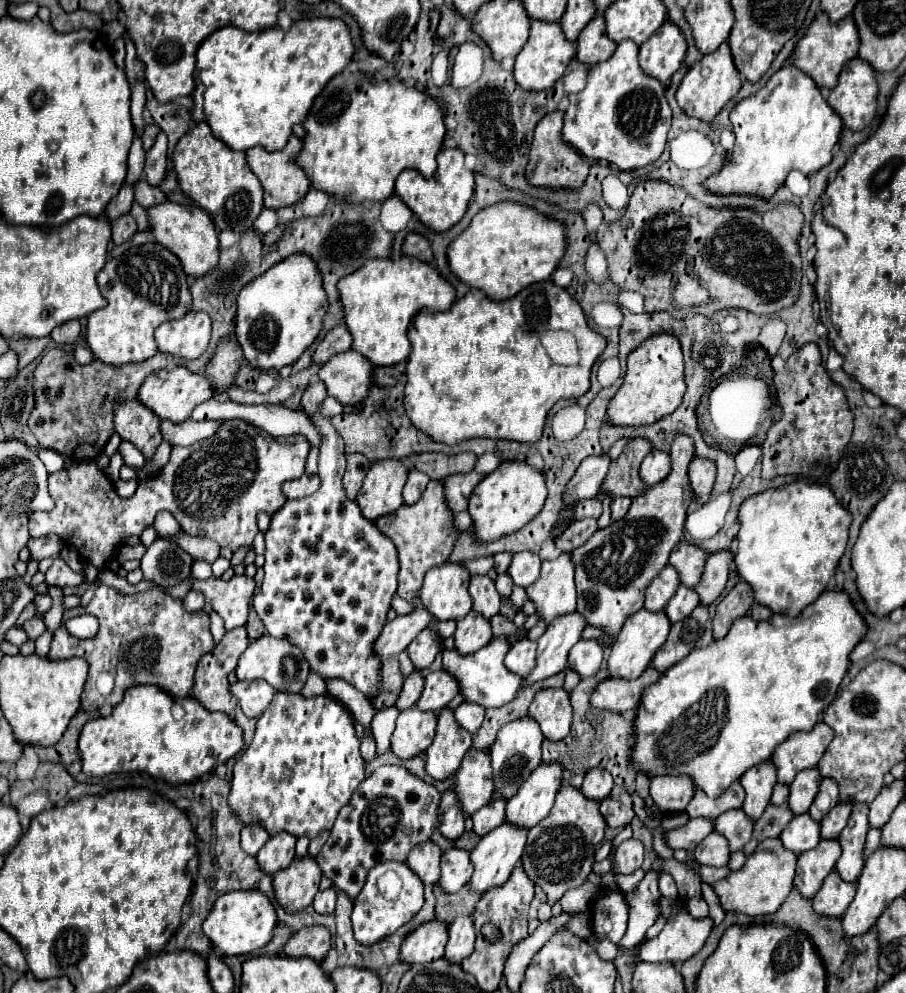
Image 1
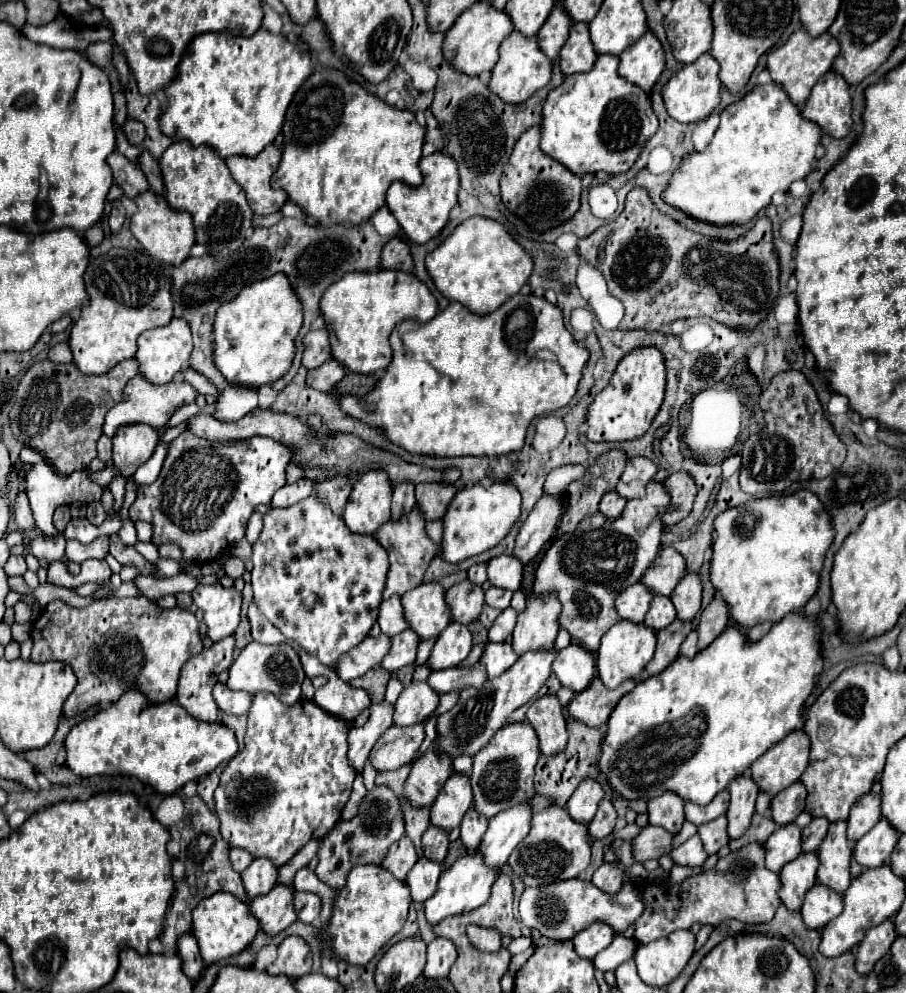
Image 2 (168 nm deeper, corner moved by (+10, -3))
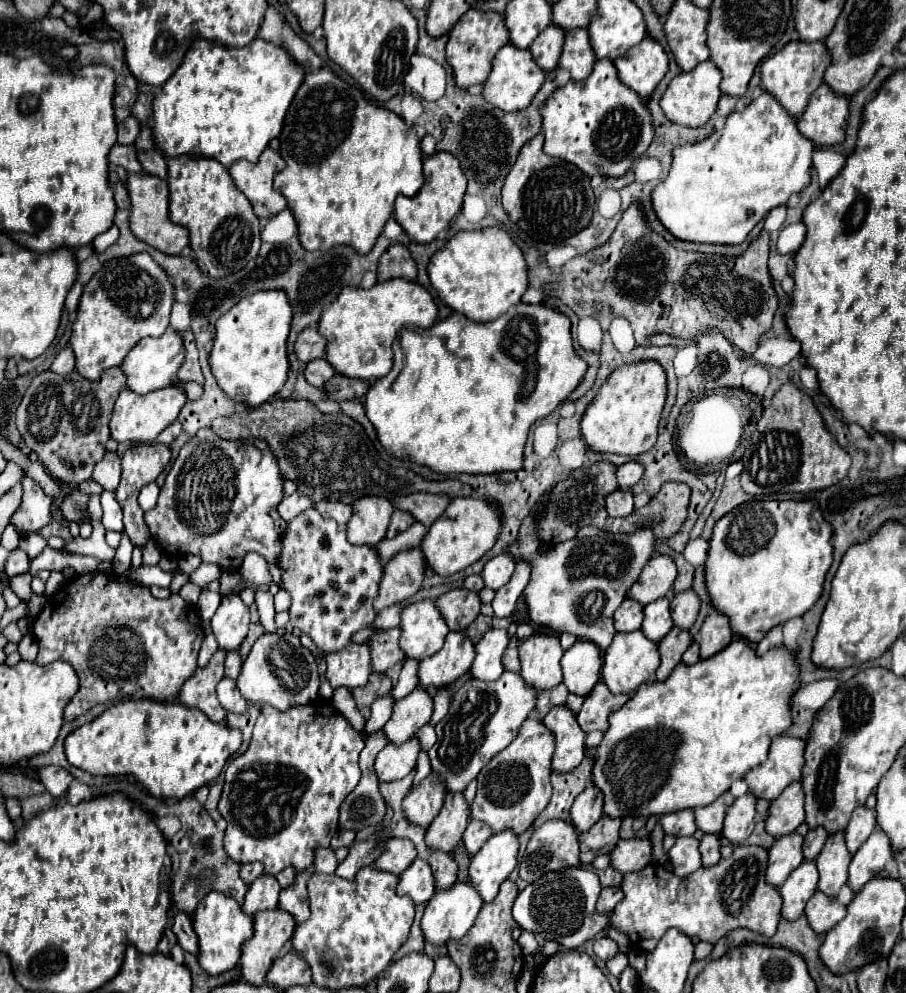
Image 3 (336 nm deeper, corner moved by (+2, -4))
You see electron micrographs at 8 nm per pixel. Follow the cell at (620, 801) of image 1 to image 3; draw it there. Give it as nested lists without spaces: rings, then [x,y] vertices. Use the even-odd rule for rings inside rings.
[[[604,814],[586,834],[580,834],[580,860],[590,864],[596,856],[608,854],[620,840],[620,818]]]

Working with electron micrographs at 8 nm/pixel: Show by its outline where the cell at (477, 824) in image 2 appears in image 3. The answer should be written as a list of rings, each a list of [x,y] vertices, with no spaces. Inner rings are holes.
[[[472,818],[470,824],[466,826],[466,832],[464,832],[462,840],[464,840],[464,846],[470,852],[470,856],[474,856],[490,836],[492,836],[492,828],[488,824]]]

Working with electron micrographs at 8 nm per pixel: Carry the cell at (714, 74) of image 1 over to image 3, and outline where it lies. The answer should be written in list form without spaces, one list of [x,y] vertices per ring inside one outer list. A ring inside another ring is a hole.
[[[706,60],[702,64],[698,64],[694,70],[690,72],[680,72],[670,84],[666,94],[662,96],[662,110],[668,116],[668,120],[682,124],[682,126],[704,126],[716,112],[716,104],[722,96],[720,92],[720,80],[722,80],[722,72],[718,70],[718,66],[712,60]]]

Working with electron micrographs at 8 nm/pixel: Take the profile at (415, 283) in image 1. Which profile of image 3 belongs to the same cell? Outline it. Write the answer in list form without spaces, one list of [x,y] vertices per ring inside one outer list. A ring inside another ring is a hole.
[[[392,278],[378,282],[372,288],[342,288],[338,300],[322,312],[318,330],[328,340],[326,360],[338,374],[374,382],[392,368],[392,342],[400,328],[420,326],[428,328],[436,322],[438,308],[432,294],[418,282]]]

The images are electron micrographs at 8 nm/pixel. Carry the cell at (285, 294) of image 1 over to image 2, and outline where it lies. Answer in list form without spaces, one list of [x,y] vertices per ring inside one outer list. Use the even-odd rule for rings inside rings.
[[[278,273],[270,279],[264,279],[262,283],[244,287],[230,303],[224,303],[218,309],[218,315],[214,319],[214,365],[230,383],[238,381],[238,385],[250,389],[270,385],[290,369],[296,351],[294,339],[298,335],[300,325],[302,325],[302,303],[294,295],[294,289],[290,287],[286,275]]]

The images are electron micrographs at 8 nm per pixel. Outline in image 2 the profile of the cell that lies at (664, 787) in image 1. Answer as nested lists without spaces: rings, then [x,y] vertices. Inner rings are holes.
[[[664,793],[648,803],[648,817],[652,825],[660,825],[676,835],[684,823],[684,801],[676,793]]]

